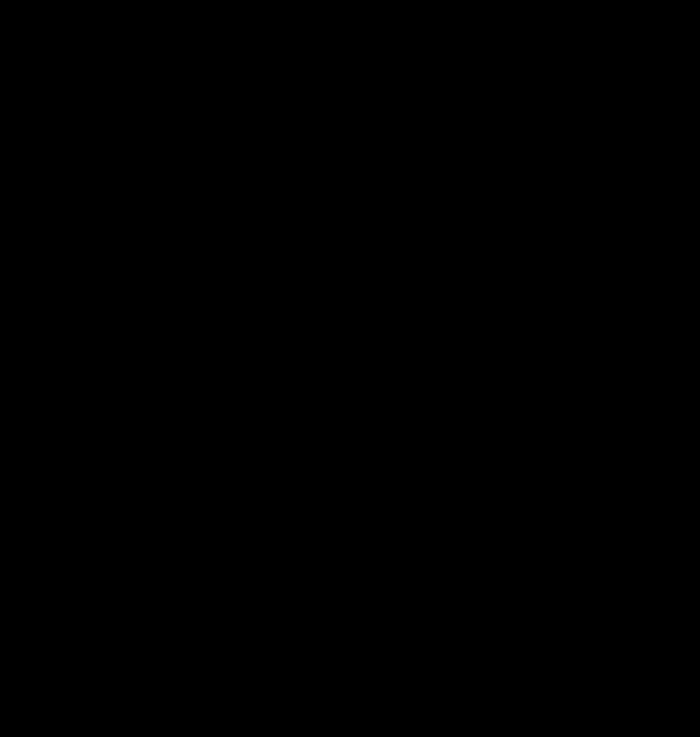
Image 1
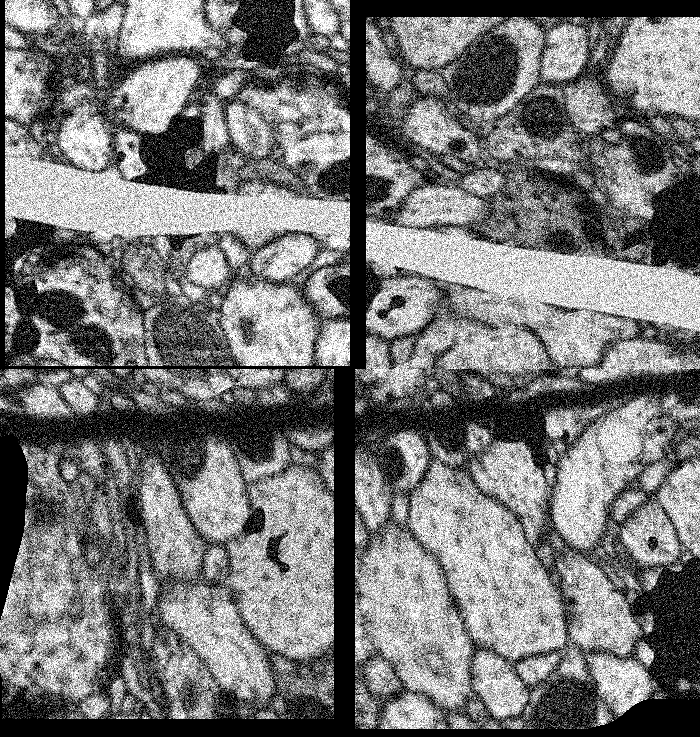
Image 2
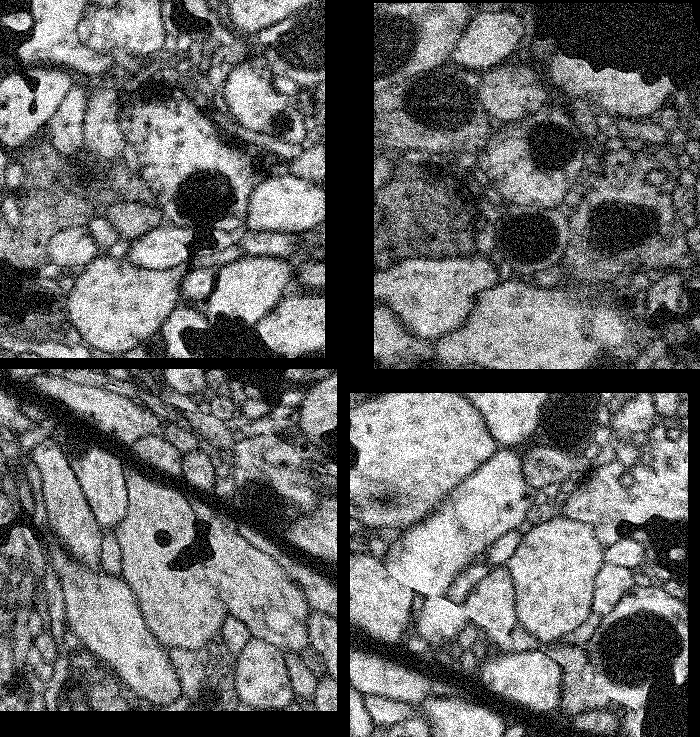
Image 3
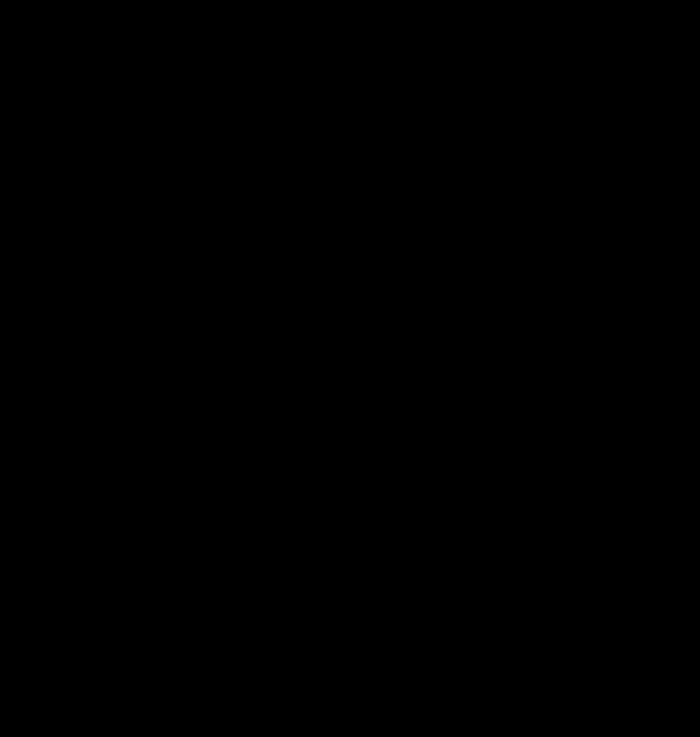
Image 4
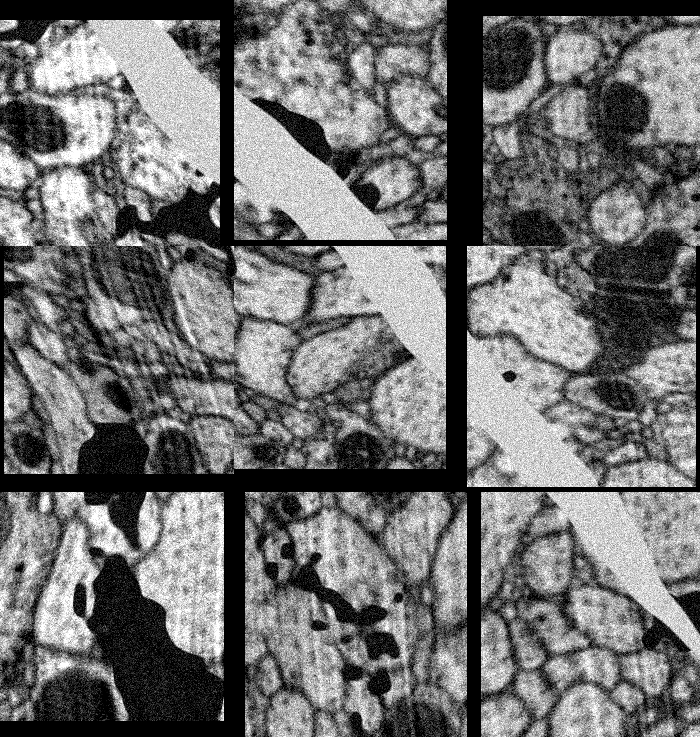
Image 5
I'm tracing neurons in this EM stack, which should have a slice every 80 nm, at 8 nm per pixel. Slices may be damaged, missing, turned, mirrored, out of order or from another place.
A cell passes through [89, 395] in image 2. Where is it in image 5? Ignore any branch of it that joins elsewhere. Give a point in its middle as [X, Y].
[51, 345]

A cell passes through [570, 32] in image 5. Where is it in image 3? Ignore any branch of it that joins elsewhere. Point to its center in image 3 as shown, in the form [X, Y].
[494, 35]

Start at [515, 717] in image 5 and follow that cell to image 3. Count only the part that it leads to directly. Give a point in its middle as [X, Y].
[476, 734]

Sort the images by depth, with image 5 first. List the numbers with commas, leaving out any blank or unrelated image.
5, 2, 3

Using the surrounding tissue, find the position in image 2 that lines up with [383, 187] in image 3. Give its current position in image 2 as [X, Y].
[503, 188]

